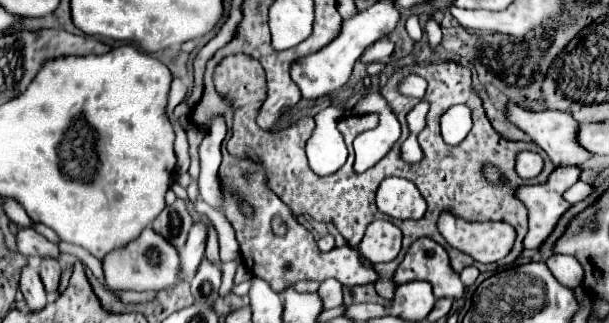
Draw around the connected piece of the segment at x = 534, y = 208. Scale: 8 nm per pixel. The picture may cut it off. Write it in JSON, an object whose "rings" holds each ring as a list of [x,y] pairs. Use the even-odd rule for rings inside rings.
{"rings":[[[555,168],[547,182],[537,186],[521,186],[517,190],[519,200],[529,210],[529,232],[523,240],[525,248],[537,248],[551,234],[561,214],[569,208],[569,204],[561,198],[561,194],[579,180],[577,168]]]}

